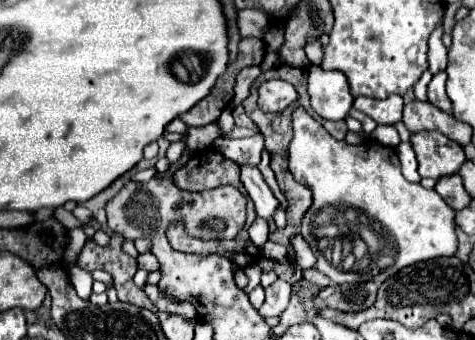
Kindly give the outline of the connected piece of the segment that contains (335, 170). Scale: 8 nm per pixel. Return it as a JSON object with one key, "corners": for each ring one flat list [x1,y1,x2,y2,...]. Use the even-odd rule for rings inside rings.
{"corners":[[295,108,293,112,293,140,289,144,289,172,293,174,293,178,305,186,309,186,309,190,313,192,313,204,311,208,305,212,303,220,301,220,301,236,305,236,307,244,311,246,317,262,315,262,315,270,325,274,333,284,343,284,343,282,375,282,375,284,381,284,383,280,387,280,389,276,393,276,395,272,399,272,401,268,409,266,409,264,415,264,419,260,429,260,429,258,437,258,437,256,453,256,455,250,457,250,457,236,455,236,455,212,443,202,443,198,435,192,435,190,425,190,421,184,413,184,409,182,403,174,401,174,401,162,399,162,399,156,393,148,389,146,383,146,375,140,367,140,363,144,357,144,357,146,351,146,347,144,345,140,335,140,317,120,313,120,303,108],[373,234,377,234,379,242,383,242,385,246,381,248,369,248,369,240,377,240,373,238]]}

